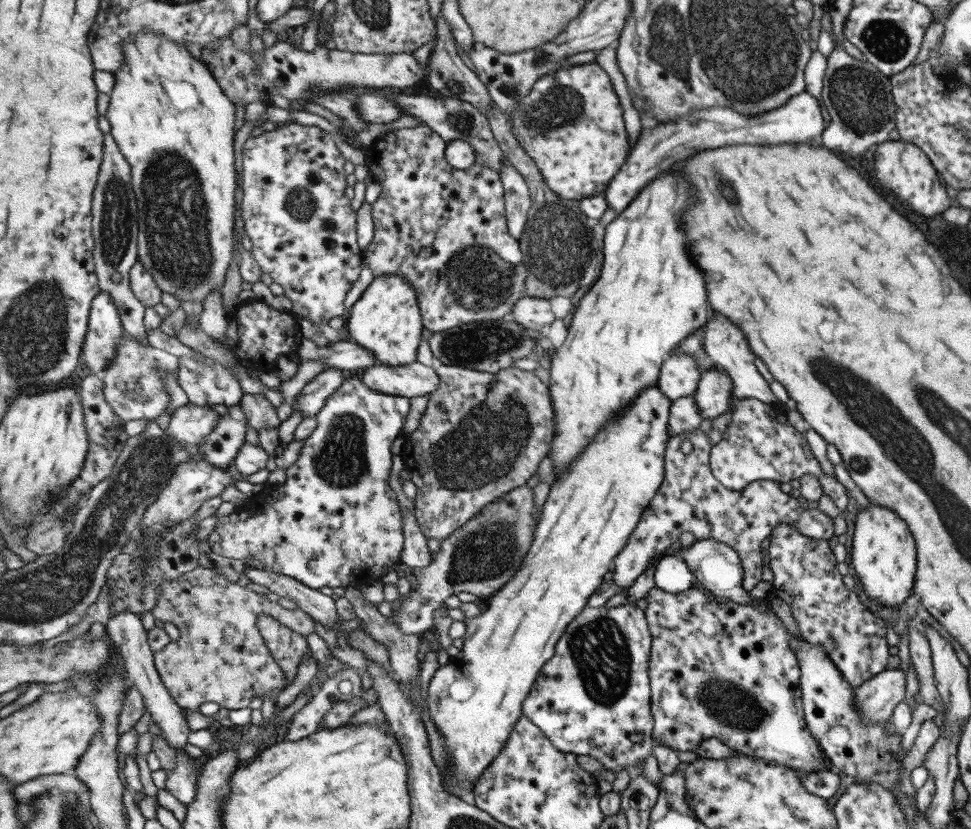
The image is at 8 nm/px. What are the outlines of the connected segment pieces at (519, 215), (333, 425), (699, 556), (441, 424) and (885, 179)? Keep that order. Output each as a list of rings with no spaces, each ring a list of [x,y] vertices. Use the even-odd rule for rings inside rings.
[[[505,158],[500,177],[505,185],[506,215],[511,235],[521,240],[527,228],[527,219],[533,204],[525,177]]]
[[[359,378],[346,379],[336,391],[332,394],[321,409],[316,419],[318,427],[315,432],[305,440],[298,459],[285,470],[286,481],[283,484],[272,487],[271,500],[269,500],[269,485],[267,490],[263,490],[259,496],[255,495],[255,501],[252,501],[247,508],[237,509],[235,512],[220,518],[218,527],[211,533],[208,538],[212,549],[220,555],[233,557],[236,559],[256,558],[262,560],[262,564],[266,564],[271,570],[283,573],[283,575],[295,578],[298,582],[304,583],[309,588],[319,590],[319,588],[347,588],[355,587],[363,589],[364,587],[373,587],[378,583],[382,583],[380,578],[387,576],[389,570],[393,568],[393,564],[400,563],[401,553],[404,549],[404,530],[402,518],[402,506],[399,506],[397,500],[397,492],[389,486],[389,478],[393,472],[393,452],[391,446],[397,440],[397,437],[402,436],[403,430],[406,427],[406,418],[410,415],[412,402],[406,396],[393,396],[387,393],[380,393],[372,389],[369,385],[363,384]],[[253,505],[258,506],[257,513],[253,512]]]
[[[713,539],[696,540],[690,546],[681,547],[678,556],[684,560],[684,563],[689,567],[697,582],[705,590],[712,593],[713,596],[730,598],[731,602],[743,604],[743,606],[757,606],[757,604],[768,606],[766,599],[750,598],[748,592],[743,589],[742,580],[744,572],[742,571],[739,557],[726,544]]]
[[[436,363],[437,372],[441,377],[441,386],[430,394],[427,410],[424,412],[419,428],[409,438],[405,438],[403,449],[399,454],[402,458],[405,468],[412,473],[412,482],[417,486],[415,514],[423,534],[427,538],[444,541],[454,534],[458,528],[461,528],[466,522],[475,518],[488,504],[501,499],[503,496],[519,488],[531,480],[539,470],[539,464],[545,460],[545,456],[550,454],[553,439],[556,433],[556,416],[553,401],[550,395],[550,385],[543,384],[541,378],[533,371],[521,370],[517,367],[504,368],[499,374],[492,372],[475,370],[472,368],[463,368],[460,366],[449,366]],[[439,404],[445,406],[445,410],[439,409]]]
[[[900,140],[880,143],[875,147],[873,166],[879,184],[891,190],[899,200],[909,204],[909,208],[917,214],[935,216],[953,204],[944,180],[933,169],[925,153],[913,144]]]

